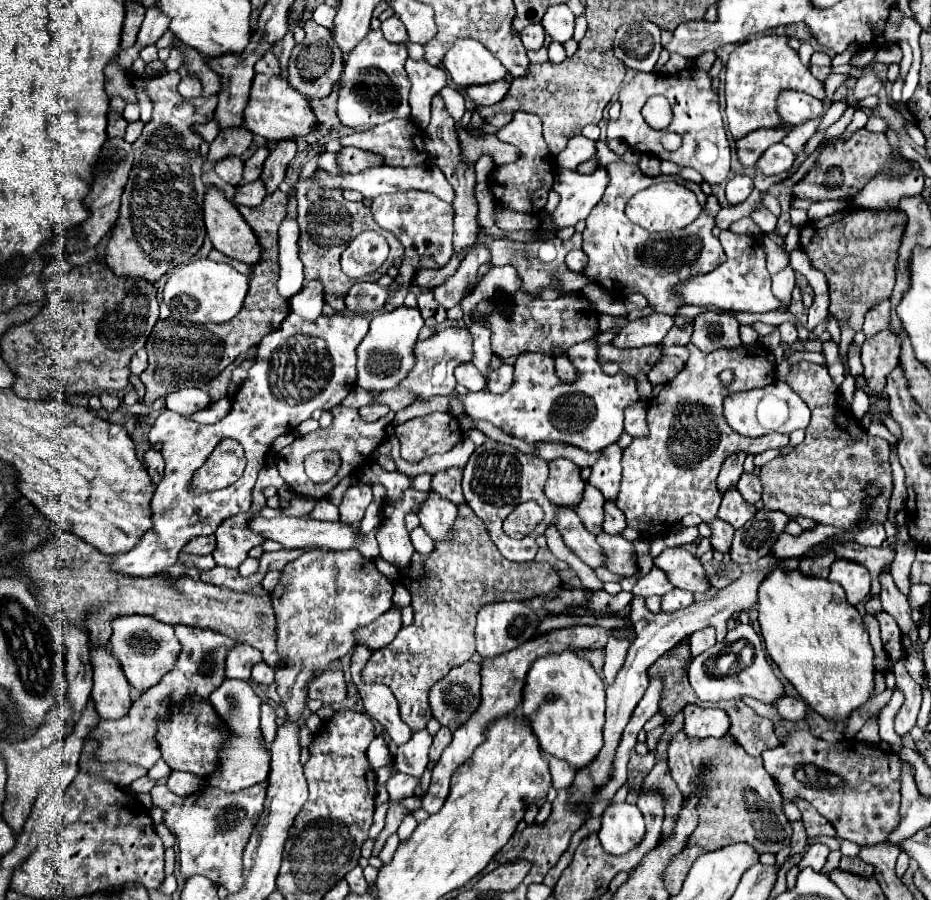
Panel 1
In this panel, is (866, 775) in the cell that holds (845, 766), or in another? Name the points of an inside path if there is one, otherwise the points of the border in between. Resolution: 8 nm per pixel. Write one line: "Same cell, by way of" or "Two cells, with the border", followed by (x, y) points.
Same cell, by way of (855, 764)

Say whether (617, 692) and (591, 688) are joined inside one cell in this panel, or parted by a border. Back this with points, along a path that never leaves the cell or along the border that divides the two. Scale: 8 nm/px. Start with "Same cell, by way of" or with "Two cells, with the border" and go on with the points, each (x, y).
Two cells, with the border (583, 768), (588, 766), (592, 759), (596, 758), (596, 755), (603, 747), (602, 731), (605, 723), (606, 685)

